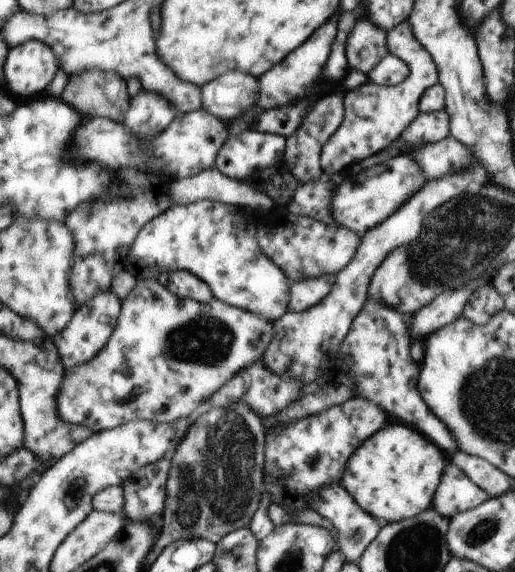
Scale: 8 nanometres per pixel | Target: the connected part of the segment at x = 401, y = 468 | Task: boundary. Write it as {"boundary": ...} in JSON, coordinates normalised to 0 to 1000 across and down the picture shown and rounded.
{"boundary":[[[781,740],[777,745],[740,748],[685,788],[666,822],[660,846],[705,893],[720,899],[736,914],[767,914],[800,906],[837,886],[839,869],[872,804],[872,799],[841,771],[831,773],[831,769],[810,750]]]}

